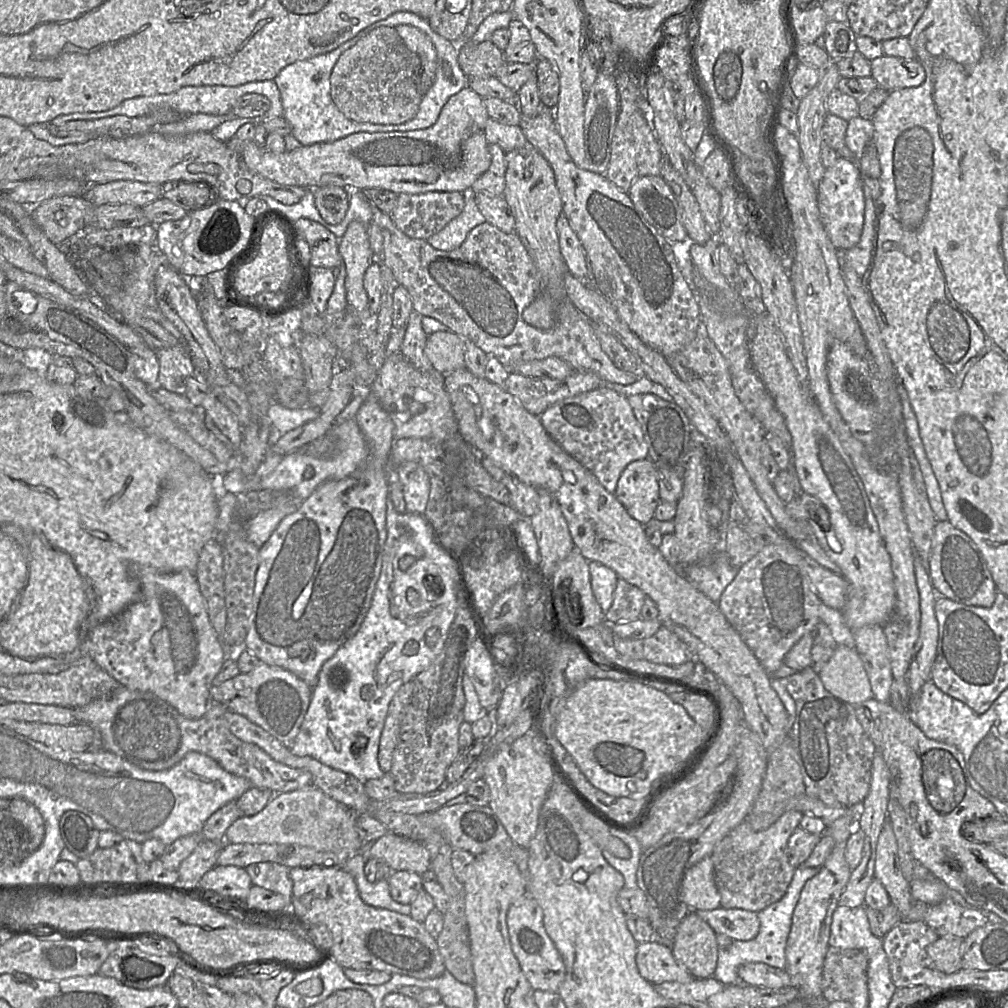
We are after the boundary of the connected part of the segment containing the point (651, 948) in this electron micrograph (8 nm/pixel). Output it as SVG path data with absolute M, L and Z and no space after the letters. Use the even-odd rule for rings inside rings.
M652 941L637 945L636 965L640 975L649 983L689 983L695 978L673 956L672 948Z

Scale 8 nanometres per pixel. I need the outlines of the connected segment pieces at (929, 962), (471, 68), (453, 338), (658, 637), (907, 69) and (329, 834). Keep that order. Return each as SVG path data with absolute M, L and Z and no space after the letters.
M956 936L939 937L925 950L925 965L945 974L962 969L961 944L964 938Z
M490 40L480 43L461 42L458 45L458 63L467 77L495 77L506 60Z
M452 331L428 335L424 352L432 368L442 374L465 368L465 339Z
M666 626L643 641L644 659L656 664L678 665L695 660L688 646Z
M883 55L871 60L871 76L879 87L893 91L920 86L926 79L926 70L918 59Z
M318 788L291 792L272 791L270 801L253 816L238 817L226 830L224 843L298 844L337 855L353 855L363 848L356 829L358 814Z

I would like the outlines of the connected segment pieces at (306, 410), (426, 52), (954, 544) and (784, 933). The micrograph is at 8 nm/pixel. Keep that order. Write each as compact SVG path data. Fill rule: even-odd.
M273 402L268 408L267 415L277 436L281 436L315 419L319 415L319 410L310 406L289 409Z
M401 24L396 26L395 29L409 50L420 58L422 65L422 94L426 94L436 76L438 65L436 49L431 39L414 26Z
M948 520L937 521L928 557L928 573L937 596L954 602L983 608L994 603L997 589L983 555L974 541Z
M803 864L797 867L785 895L779 901L771 904L770 906L766 907L765 909L757 913L760 923L759 932L757 936L750 941L733 941L726 948L719 947L717 965L713 975L714 979L722 983L725 987L740 986L741 983L746 984L742 982L742 980L738 977L737 971L740 966L747 963L762 963L773 968L782 969L782 970L785 969L786 967L785 948L791 929L792 915L794 909L797 905L801 890L803 889L804 885L808 880L815 877L819 873L819 871L820 868L810 868L804 866Z

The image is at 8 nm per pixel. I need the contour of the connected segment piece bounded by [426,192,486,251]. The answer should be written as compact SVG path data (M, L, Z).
M464 192L464 195L466 198L463 211L440 232L426 240L433 248L442 251L455 250L462 245L473 228L486 222L473 196L468 192Z

